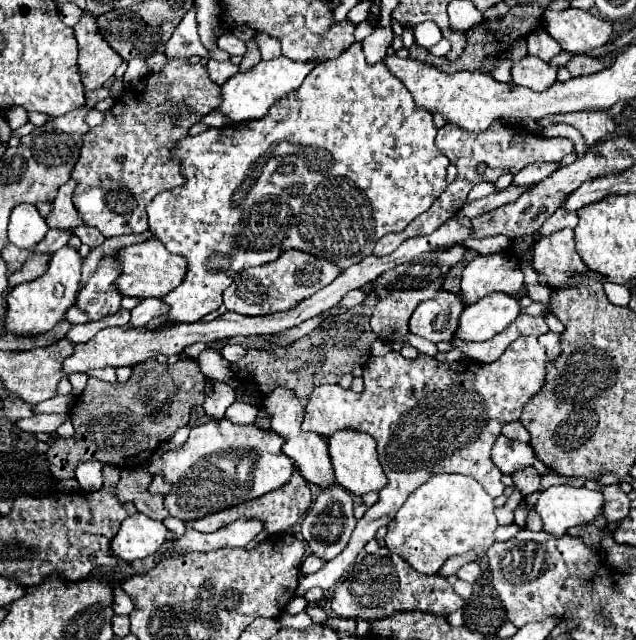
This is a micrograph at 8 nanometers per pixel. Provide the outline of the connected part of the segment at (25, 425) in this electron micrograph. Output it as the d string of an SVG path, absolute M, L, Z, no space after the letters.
M35 414L35 416L29 416L29 418L23 418L19 420L15 426L23 432L55 432L57 426L65 420L63 414Z

